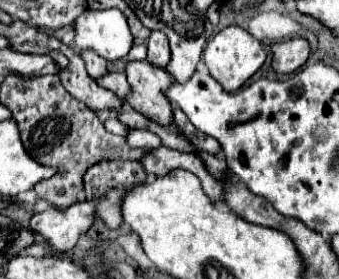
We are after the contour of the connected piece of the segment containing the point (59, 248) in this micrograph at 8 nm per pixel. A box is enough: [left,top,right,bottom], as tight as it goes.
[28,201,94,253]

